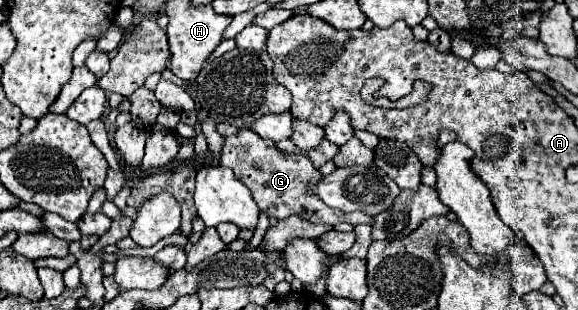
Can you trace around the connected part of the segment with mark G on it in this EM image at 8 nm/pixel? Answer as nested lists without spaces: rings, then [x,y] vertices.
[[[240,130],[238,134],[224,138],[220,166],[230,168],[236,174],[236,178],[250,188],[256,204],[270,218],[282,220],[282,218],[296,214],[300,218],[310,218],[310,222],[322,222],[322,224],[330,224],[330,226],[340,224],[340,222],[348,222],[352,226],[358,226],[358,224],[372,226],[374,224],[374,216],[370,216],[370,214],[364,214],[364,212],[346,214],[342,210],[334,210],[334,208],[326,206],[322,200],[314,198],[314,194],[306,194],[306,190],[310,190],[310,186],[322,174],[314,166],[310,166],[310,160],[306,156],[294,154],[294,156],[286,158],[284,154],[278,154],[274,142],[266,142],[264,138],[258,138],[252,130]]]

